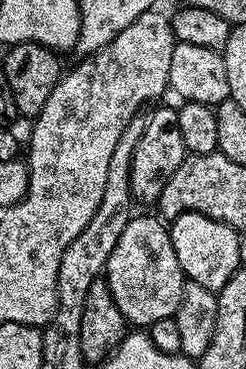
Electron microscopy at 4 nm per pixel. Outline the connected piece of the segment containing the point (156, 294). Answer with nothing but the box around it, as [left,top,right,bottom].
[102,215,186,327]

